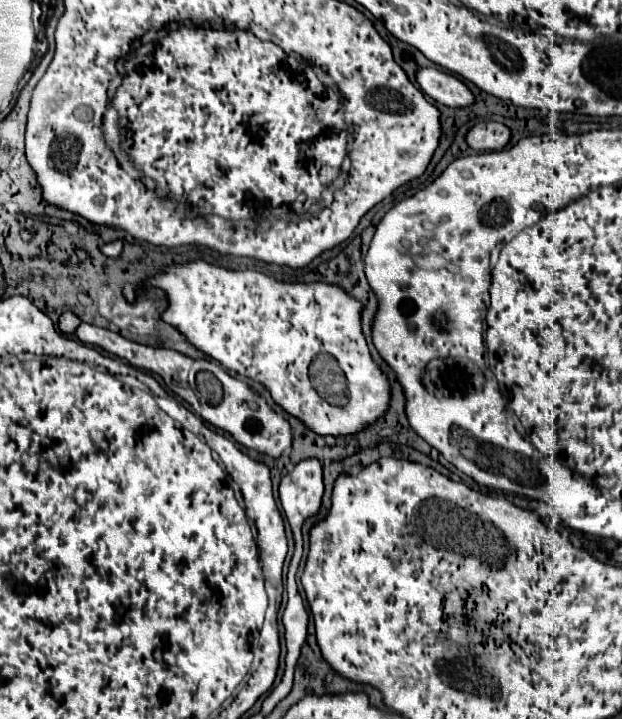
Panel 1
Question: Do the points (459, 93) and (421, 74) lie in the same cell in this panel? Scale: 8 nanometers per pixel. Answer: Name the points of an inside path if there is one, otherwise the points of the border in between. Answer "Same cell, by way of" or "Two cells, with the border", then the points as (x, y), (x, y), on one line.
Same cell, by way of (444, 81)

